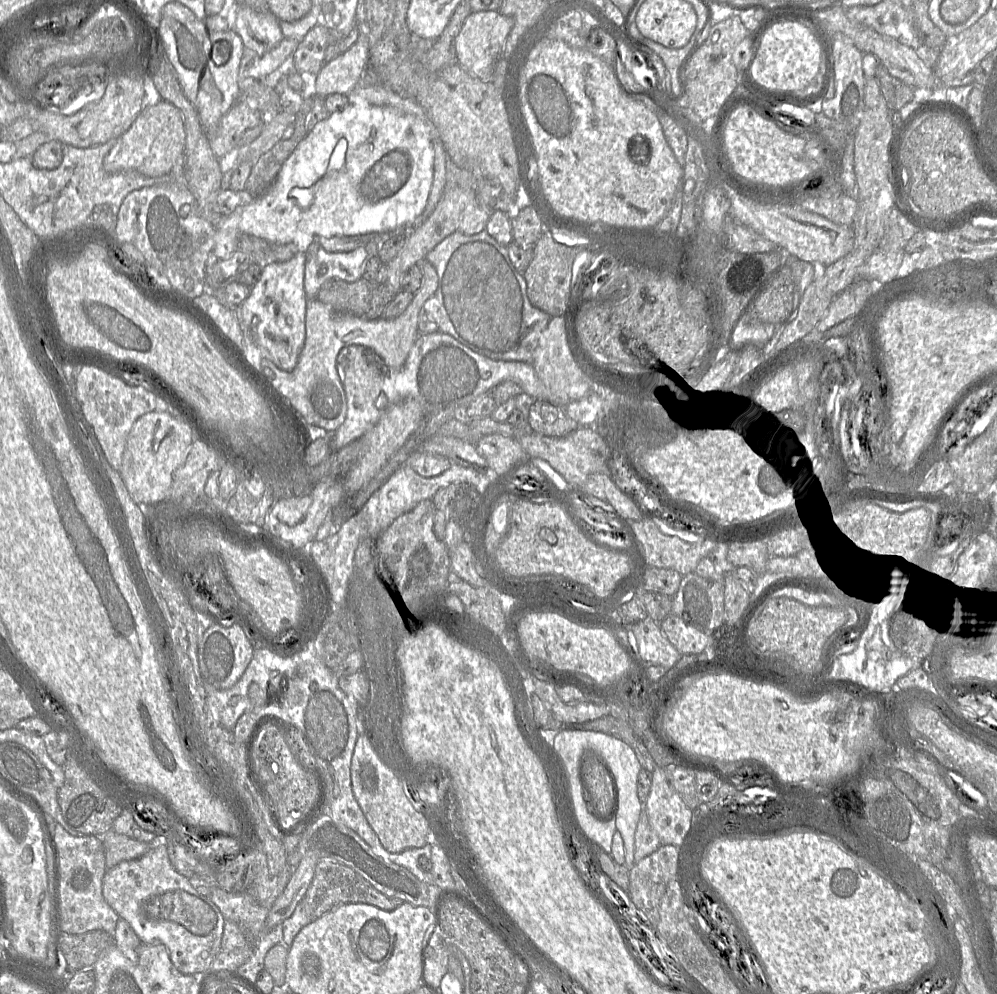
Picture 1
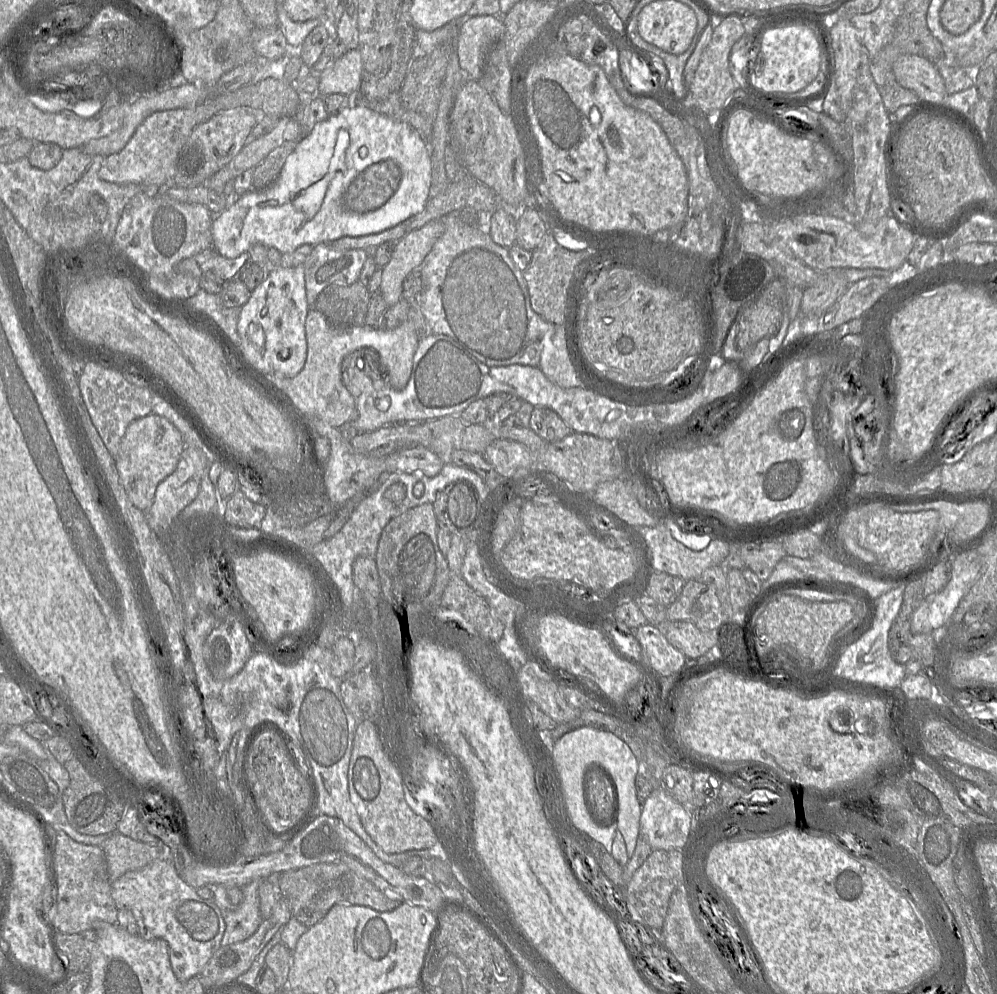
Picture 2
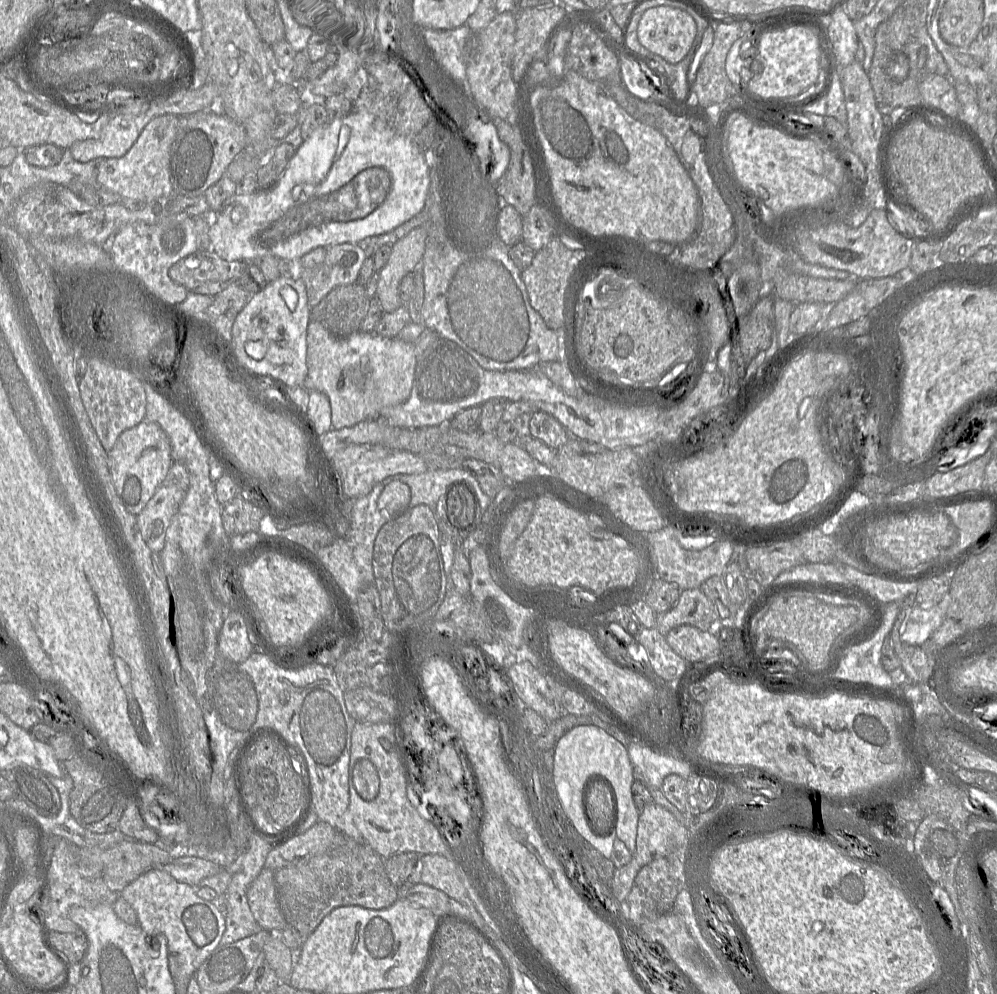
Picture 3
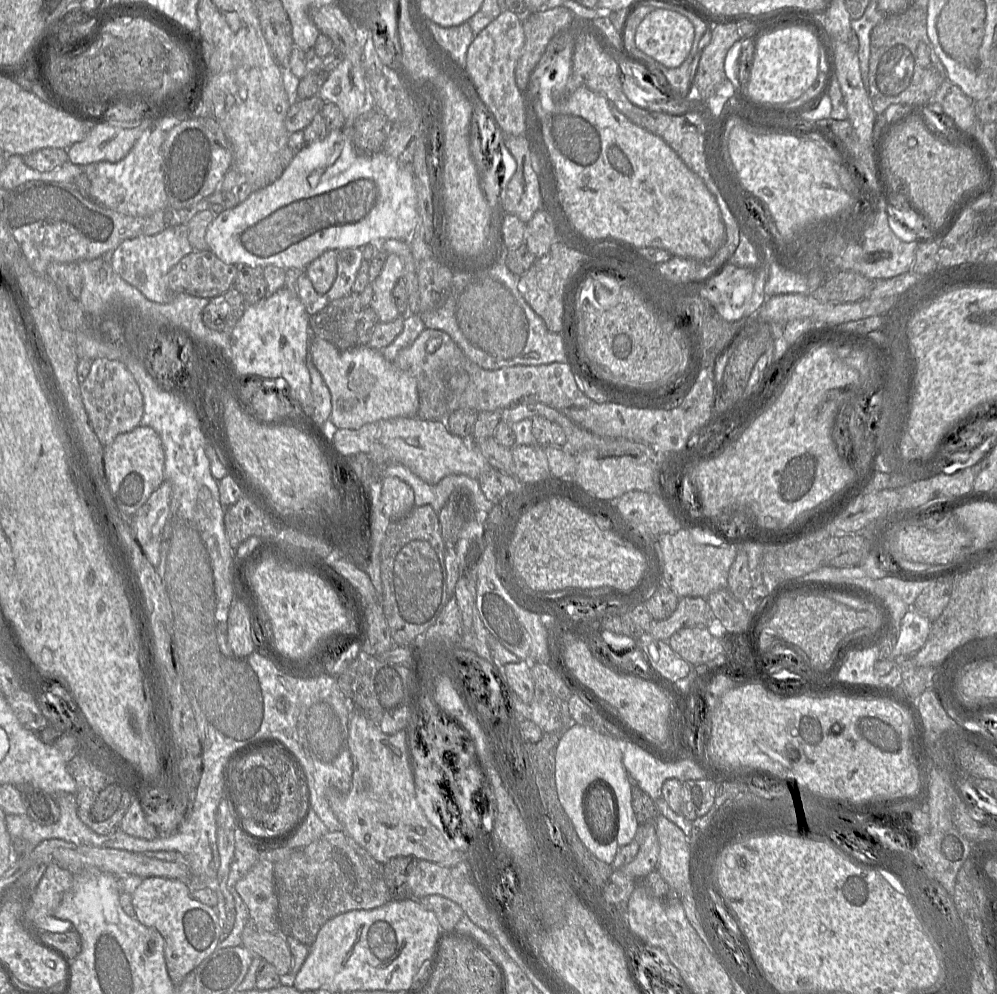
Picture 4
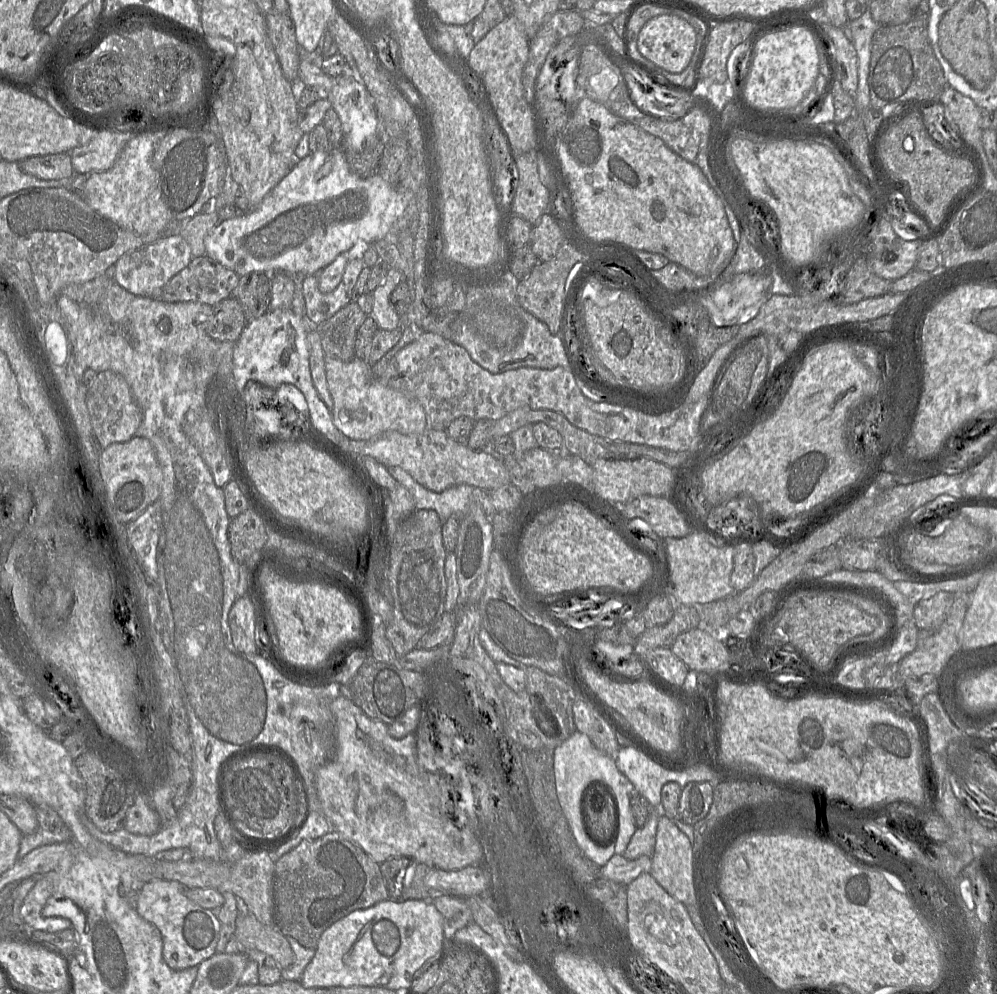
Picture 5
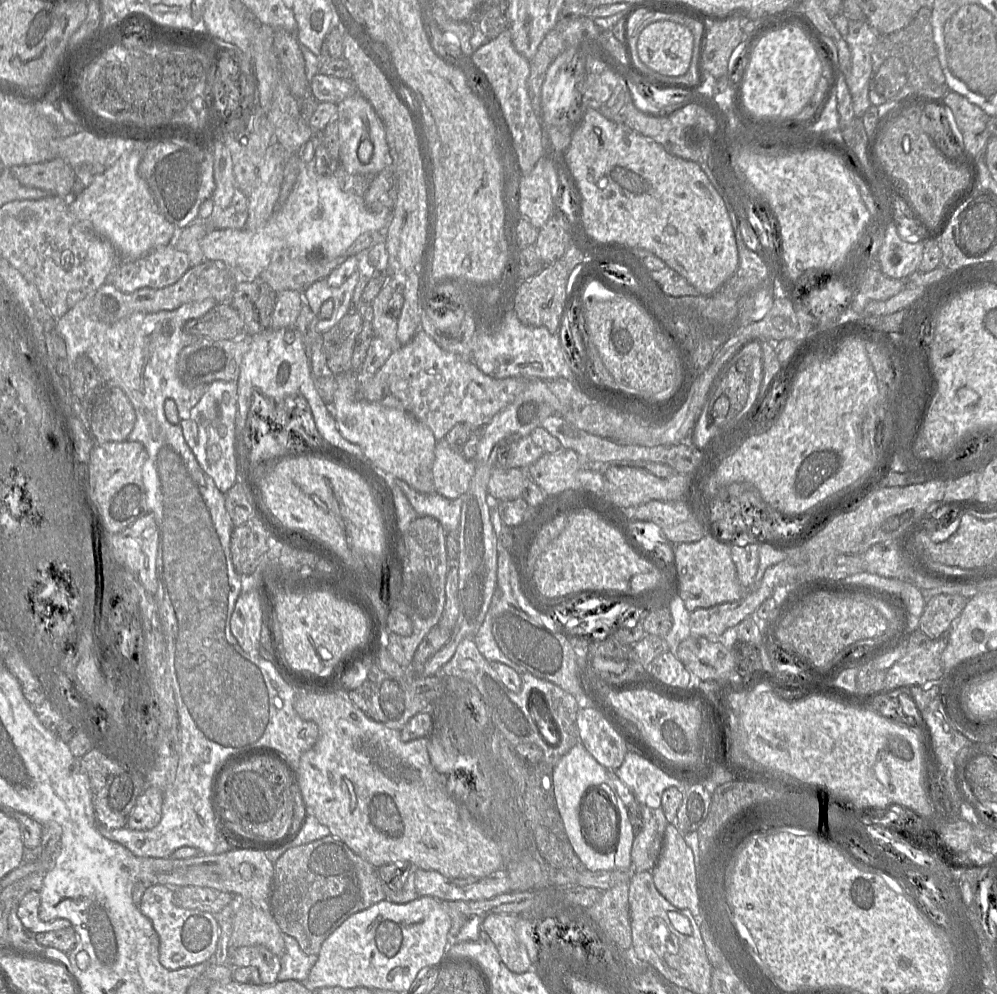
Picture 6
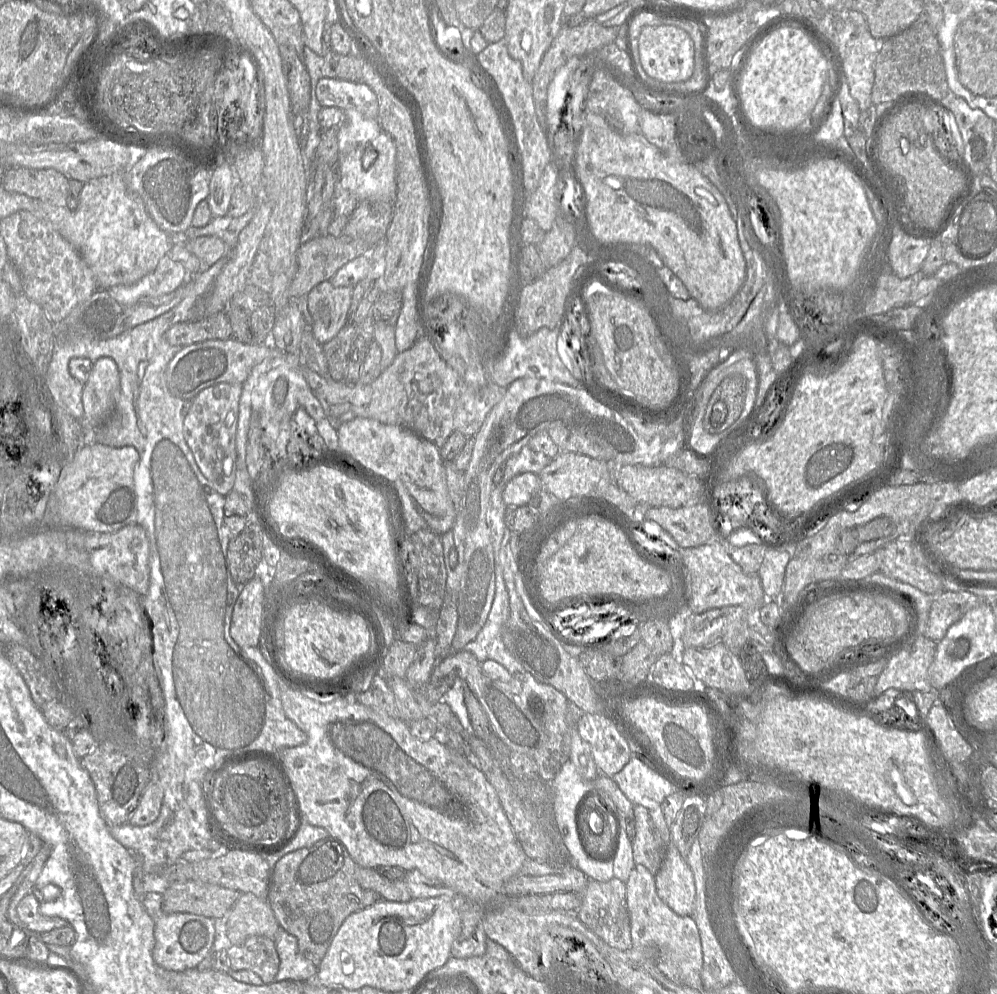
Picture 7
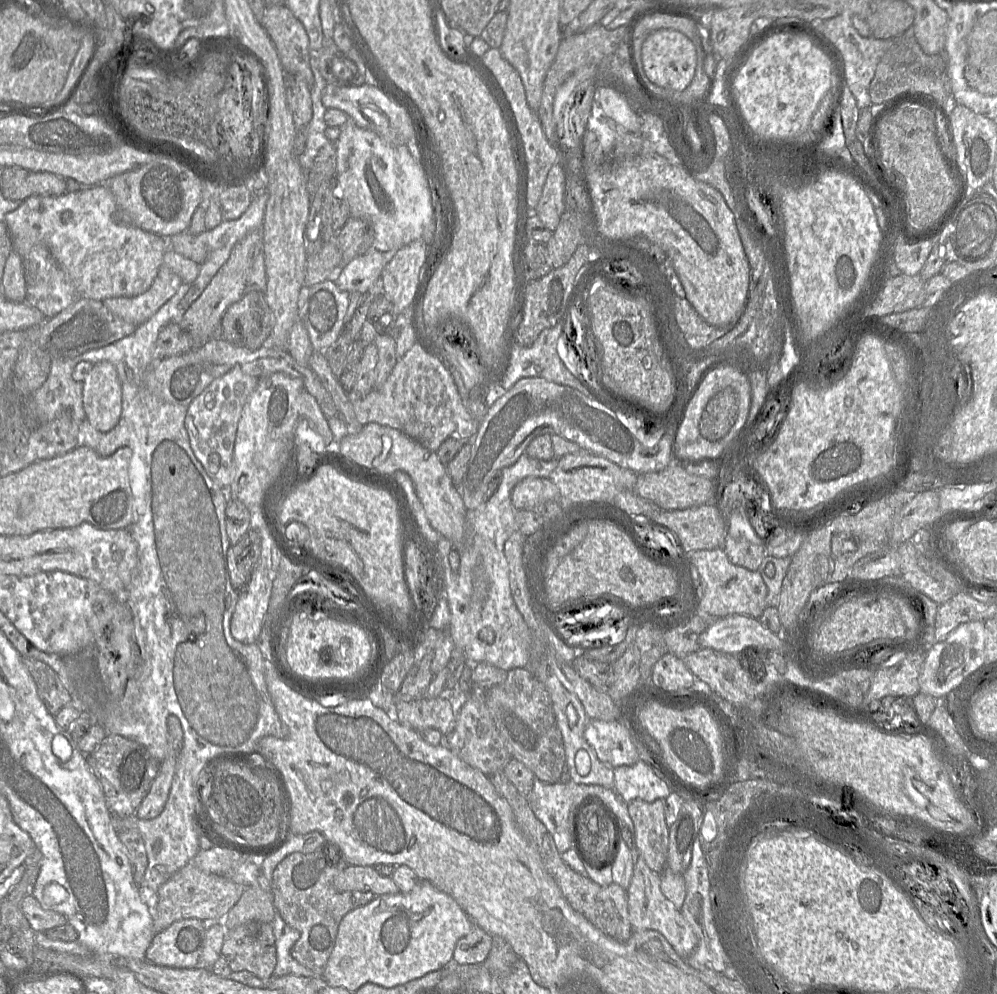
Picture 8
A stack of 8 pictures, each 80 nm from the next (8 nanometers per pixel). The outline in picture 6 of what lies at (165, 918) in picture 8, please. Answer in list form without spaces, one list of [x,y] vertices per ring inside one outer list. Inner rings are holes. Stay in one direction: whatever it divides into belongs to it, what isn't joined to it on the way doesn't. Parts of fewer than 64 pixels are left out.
[[[183,886],[173,888],[173,902],[185,909],[218,914],[232,901],[233,895],[209,887]]]

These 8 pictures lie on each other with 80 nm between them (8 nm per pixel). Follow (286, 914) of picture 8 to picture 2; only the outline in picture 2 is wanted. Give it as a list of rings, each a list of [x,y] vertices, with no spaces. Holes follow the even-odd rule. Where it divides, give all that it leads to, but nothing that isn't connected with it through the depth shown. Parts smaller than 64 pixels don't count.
[[[319,863],[296,870],[290,870],[278,875],[278,893],[288,901],[291,917],[296,918],[307,928],[318,923],[335,904],[352,904],[366,906],[379,912],[392,911],[401,902],[386,897],[373,884],[360,878],[344,864]]]

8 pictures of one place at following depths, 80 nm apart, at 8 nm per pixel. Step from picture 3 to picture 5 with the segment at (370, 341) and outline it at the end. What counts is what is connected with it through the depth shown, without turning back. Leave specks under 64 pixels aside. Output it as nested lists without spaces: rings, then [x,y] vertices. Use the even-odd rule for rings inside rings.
[[[325,356],[325,372],[333,401],[333,423],[347,438],[369,440],[387,431],[409,435],[422,434],[427,430],[427,419],[422,405],[416,399],[379,382],[365,360],[354,357],[344,362]]]

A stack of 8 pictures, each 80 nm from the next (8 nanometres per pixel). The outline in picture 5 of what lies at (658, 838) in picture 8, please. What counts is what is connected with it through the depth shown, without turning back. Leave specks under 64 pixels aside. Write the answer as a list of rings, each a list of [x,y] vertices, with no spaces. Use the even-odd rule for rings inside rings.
[[[663,804],[652,806],[651,816],[643,827],[637,828],[632,836],[623,857],[627,860],[635,860],[640,856],[652,856],[656,846],[656,834],[658,822],[665,815]]]

